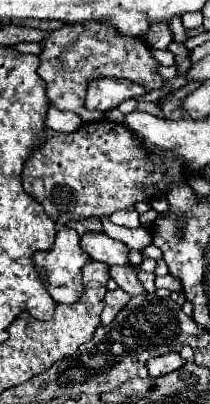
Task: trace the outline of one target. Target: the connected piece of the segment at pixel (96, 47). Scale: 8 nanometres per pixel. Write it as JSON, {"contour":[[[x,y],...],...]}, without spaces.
{"contour":[[[75,22],[73,26],[63,24],[63,28],[47,32],[41,40],[39,58],[39,76],[47,82],[49,102],[59,110],[79,114],[84,123],[97,122],[104,118],[104,113],[91,112],[83,106],[85,88],[91,78],[127,78],[141,84],[147,92],[161,90],[165,84],[165,78],[157,72],[161,64],[153,58],[149,46],[141,38],[129,38],[119,34],[119,30],[115,30],[115,26],[109,26],[109,22]]]}

